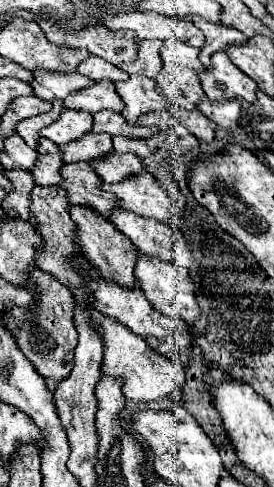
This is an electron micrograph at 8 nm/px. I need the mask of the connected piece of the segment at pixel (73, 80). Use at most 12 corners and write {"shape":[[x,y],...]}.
{"shape":[[34,73],[34,95],[52,103],[94,85],[80,73]]}

